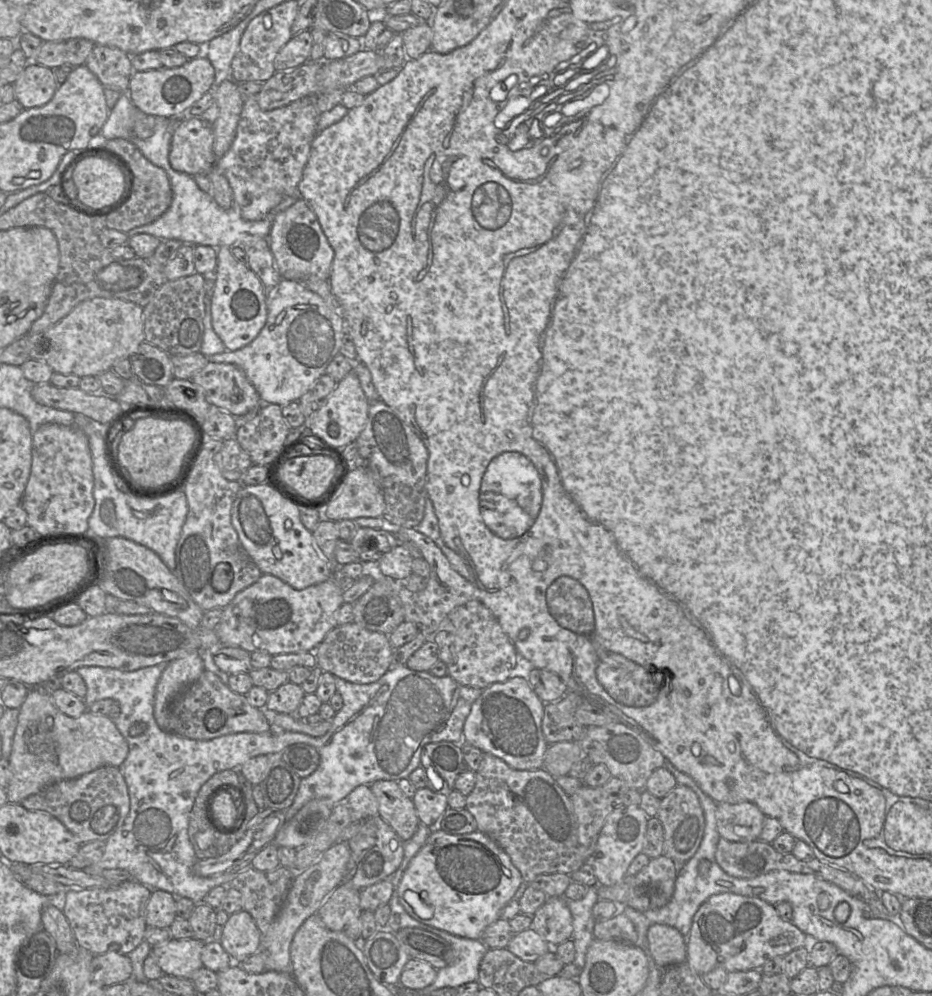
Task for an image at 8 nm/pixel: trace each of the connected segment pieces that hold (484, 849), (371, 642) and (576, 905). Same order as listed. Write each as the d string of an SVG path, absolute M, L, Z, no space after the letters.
M432 829L404 872L398 897L415 920L455 936L481 939L486 927L500 918L501 910L522 882L510 857L484 833L476 830L451 835Z
M356 622L334 627L314 651L317 666L324 672L346 681L367 684L376 682L392 666L393 647L389 635L369 630Z
M598 885L590 886L583 898L567 900L573 918L572 940L575 947L573 963L581 970L585 966L587 950L594 939L593 928L596 920L593 917L592 909L598 901L597 888Z

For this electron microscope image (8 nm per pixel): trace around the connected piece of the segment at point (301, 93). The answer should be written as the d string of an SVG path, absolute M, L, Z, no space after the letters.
M308 60L293 69L276 71L256 95L260 109L270 111L315 95L316 78L323 61Z

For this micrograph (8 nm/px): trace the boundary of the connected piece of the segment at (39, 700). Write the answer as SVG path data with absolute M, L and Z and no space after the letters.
M29 687L19 708L9 764L11 781L6 788L9 803L21 803L58 781L75 779L103 766L119 767L125 761L129 746L107 715L88 710L78 717L61 712L53 703L51 692Z

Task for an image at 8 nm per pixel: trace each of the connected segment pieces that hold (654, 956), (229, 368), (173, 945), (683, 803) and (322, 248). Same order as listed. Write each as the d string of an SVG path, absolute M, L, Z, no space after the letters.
M653 924L647 931L647 954L660 968L668 968L687 960L687 942L674 927Z
M208 362L191 379L199 385L206 400L234 417L242 417L261 406L261 399L242 369L229 363Z
M192 937L190 939L173 939L152 948L152 955L165 975L191 980L193 974L203 967L201 952L205 942Z
M677 784L661 799L655 816L664 830L663 855L683 865L696 853L704 835L705 816L697 794L688 786Z
M298 198L292 206L276 215L268 243L276 268L283 279L300 283L308 279L329 279L334 251L313 210L302 198Z

